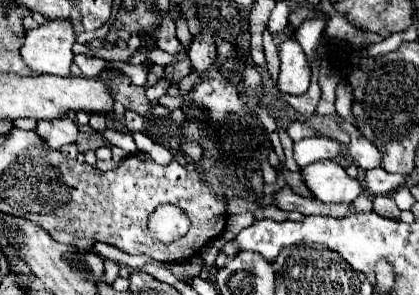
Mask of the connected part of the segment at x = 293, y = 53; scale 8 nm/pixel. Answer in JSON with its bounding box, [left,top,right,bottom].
[276,39,310,95]

